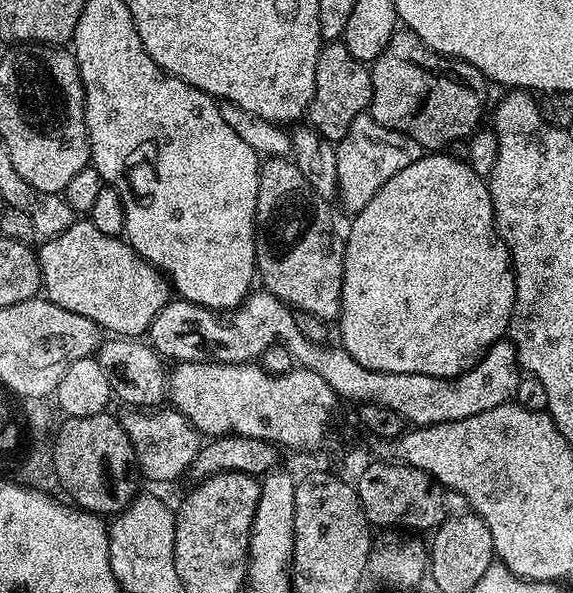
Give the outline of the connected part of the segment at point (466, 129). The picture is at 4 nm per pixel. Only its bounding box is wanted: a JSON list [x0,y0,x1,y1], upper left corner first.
[368,27,486,150]

